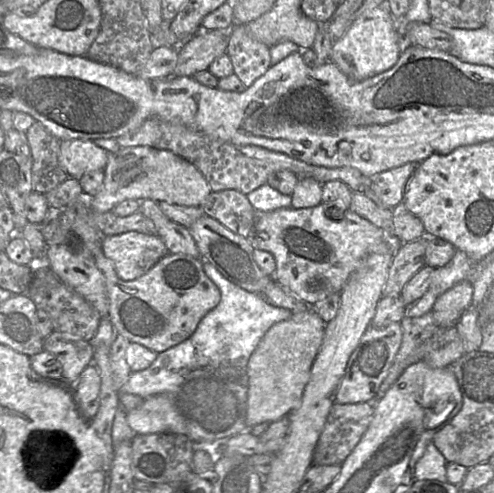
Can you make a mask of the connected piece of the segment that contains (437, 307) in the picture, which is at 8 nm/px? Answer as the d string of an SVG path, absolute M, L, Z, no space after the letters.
M461 281L436 299L432 314L438 324L438 328L455 327L464 311L472 305L472 293L472 283Z

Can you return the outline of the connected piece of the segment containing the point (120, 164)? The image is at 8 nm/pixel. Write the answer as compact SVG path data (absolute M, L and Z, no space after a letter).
M149 146L121 148L109 153L104 168L104 183L100 190L89 199L91 210L104 213L127 199L167 202L182 206L200 207L211 193L211 188L199 169L184 158L169 150Z

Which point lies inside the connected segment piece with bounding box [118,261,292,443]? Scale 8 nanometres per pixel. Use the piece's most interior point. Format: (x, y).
(205, 376)

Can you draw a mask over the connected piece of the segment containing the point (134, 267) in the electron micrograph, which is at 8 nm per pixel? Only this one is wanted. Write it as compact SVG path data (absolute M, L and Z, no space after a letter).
M136 231L103 236L102 250L125 281L141 277L169 253L160 237Z

